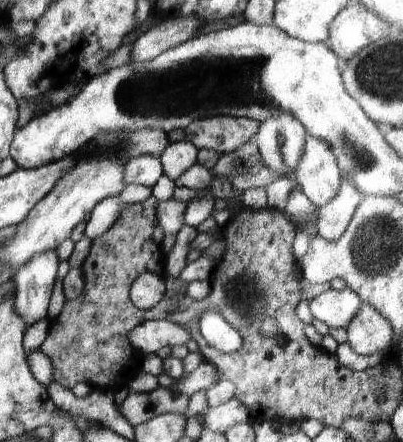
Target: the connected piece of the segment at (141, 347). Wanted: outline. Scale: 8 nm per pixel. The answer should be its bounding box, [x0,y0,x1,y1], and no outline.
[127,320,191,354]

